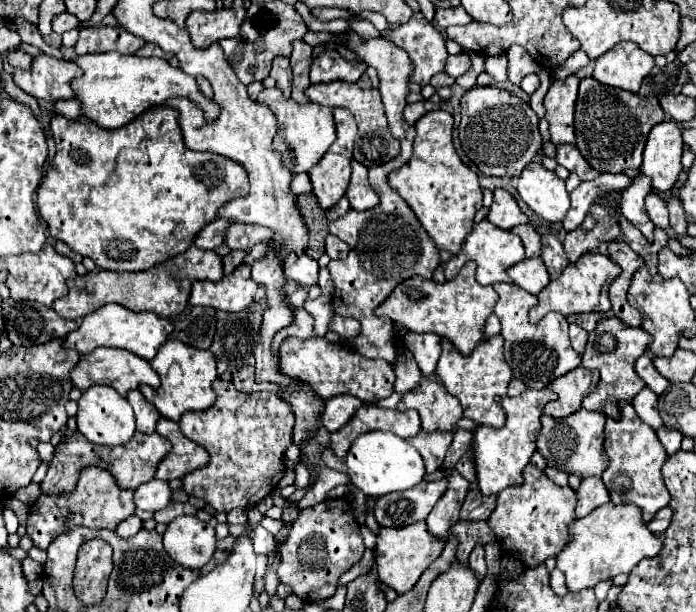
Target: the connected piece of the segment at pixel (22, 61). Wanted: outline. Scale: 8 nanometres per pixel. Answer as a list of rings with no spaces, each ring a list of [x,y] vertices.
[[[10,50],[8,52],[8,64],[14,68],[30,68],[30,60],[32,60],[32,56],[22,52],[22,50]]]

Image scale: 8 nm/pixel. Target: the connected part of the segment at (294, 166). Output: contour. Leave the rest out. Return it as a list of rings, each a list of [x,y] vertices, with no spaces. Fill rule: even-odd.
[[[278,88],[262,90],[260,96],[258,96],[258,102],[266,104],[274,112],[274,116],[278,120],[278,134],[274,136],[272,146],[274,146],[276,152],[280,152],[284,156],[286,166],[294,174],[308,172],[312,166],[316,166],[316,162],[324,156],[324,152],[336,140],[332,108],[328,108],[328,106],[320,106],[320,104],[314,104],[314,102],[298,104],[292,98],[286,100]]]

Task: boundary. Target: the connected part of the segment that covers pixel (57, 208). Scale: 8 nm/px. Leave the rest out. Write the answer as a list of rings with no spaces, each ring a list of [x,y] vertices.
[[[148,108],[118,130],[100,128],[84,118],[68,120],[60,114],[52,116],[50,126],[56,142],[56,158],[50,166],[52,172],[46,172],[38,188],[38,212],[56,240],[92,258],[102,270],[148,270],[158,262],[186,252],[200,230],[218,218],[218,210],[224,204],[248,194],[248,174],[238,162],[220,154],[186,148],[180,132],[180,116],[174,108]]]

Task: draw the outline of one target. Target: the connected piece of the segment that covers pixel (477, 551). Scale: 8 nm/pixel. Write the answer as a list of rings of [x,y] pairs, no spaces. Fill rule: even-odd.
[[[476,546],[470,554],[470,568],[472,572],[476,574],[478,582],[482,582],[488,574],[488,568],[486,568],[486,560],[484,560],[484,546]]]

